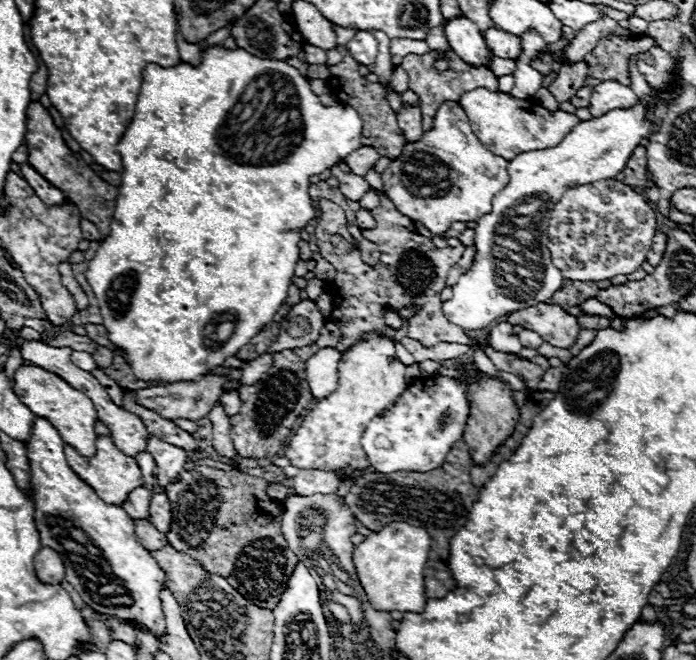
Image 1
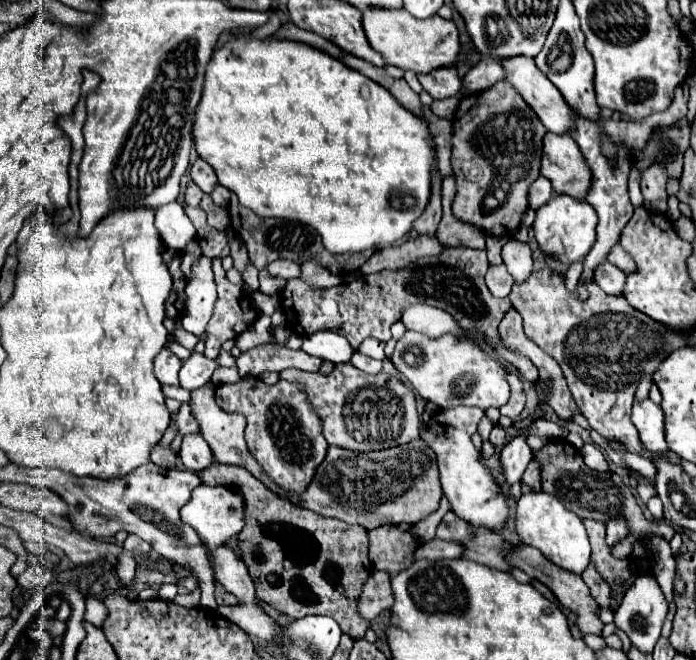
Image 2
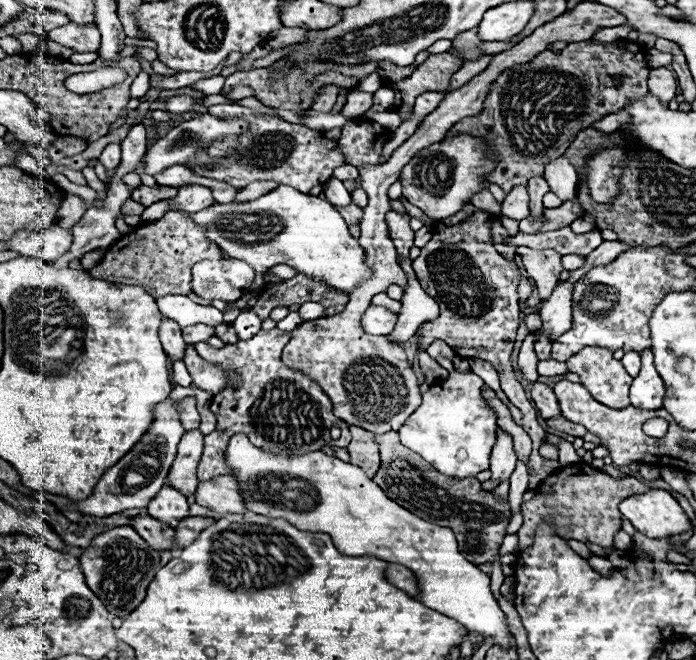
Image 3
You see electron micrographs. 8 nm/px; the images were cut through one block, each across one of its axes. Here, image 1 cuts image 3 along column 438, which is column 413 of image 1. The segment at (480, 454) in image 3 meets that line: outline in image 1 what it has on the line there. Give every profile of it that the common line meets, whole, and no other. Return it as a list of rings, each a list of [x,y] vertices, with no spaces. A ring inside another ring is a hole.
[[[428,376],[414,380],[408,390],[398,398],[394,408],[384,418],[374,418],[364,436],[362,448],[382,474],[390,472],[430,472],[442,466],[454,442],[462,440],[470,402],[466,398],[468,380],[452,376]]]

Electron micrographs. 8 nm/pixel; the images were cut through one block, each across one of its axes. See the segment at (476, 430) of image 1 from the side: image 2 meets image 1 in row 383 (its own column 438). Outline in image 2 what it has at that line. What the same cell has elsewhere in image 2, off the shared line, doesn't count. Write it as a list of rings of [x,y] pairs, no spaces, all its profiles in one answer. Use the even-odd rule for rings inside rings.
[[[414,440],[410,444],[386,448],[380,452],[352,452],[338,446],[330,446],[306,494],[302,494],[300,498],[294,498],[294,496],[288,496],[288,498],[294,504],[300,502],[300,506],[314,510],[316,514],[338,518],[346,524],[360,524],[366,530],[372,530],[384,524],[398,524],[398,522],[406,522],[412,526],[438,508],[440,496],[442,496],[442,488],[438,482],[438,466],[436,466],[434,450],[430,450],[430,446],[424,440]]]

